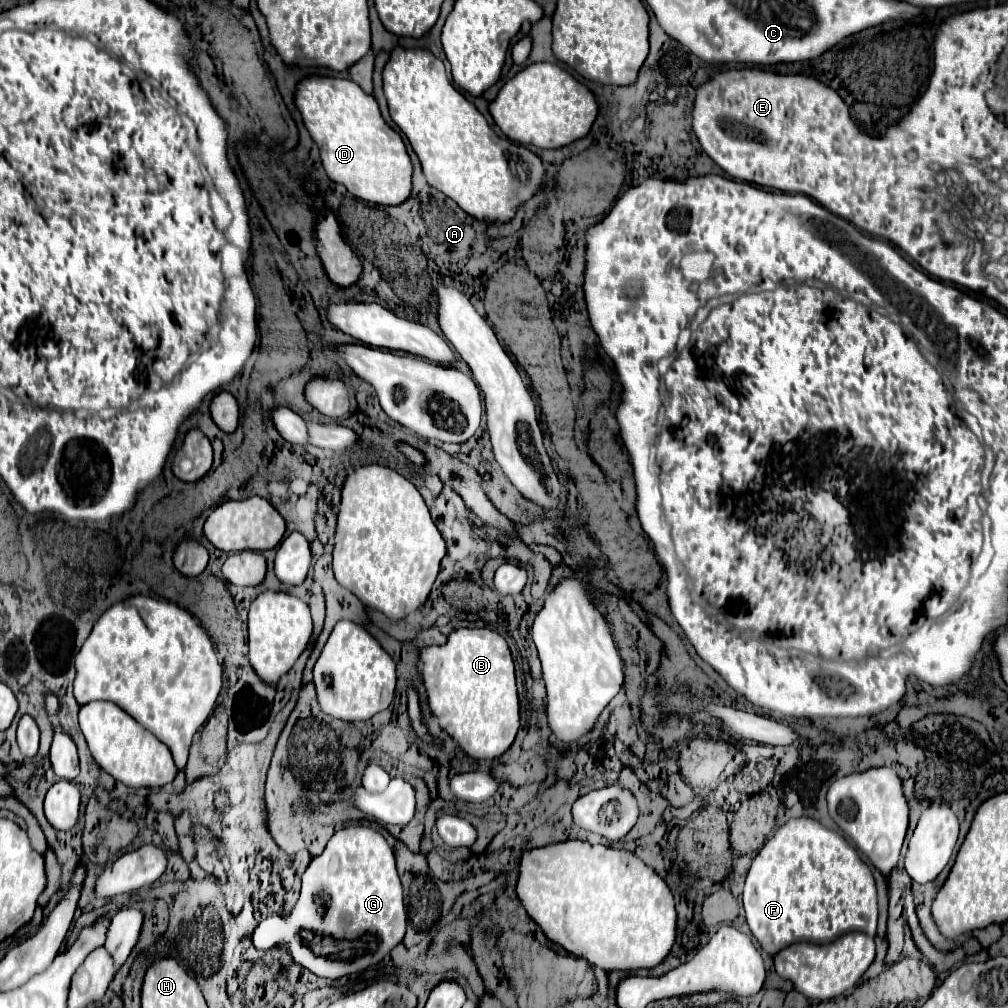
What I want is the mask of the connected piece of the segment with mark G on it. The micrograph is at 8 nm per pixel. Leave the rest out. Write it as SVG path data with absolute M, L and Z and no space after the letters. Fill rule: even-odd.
M350 825L350 827L338 829L328 841L324 853L312 859L310 867L306 869L302 877L302 895L294 911L288 917L268 917L266 921L262 921L252 933L252 941L256 949L262 949L262 951L282 943L288 947L290 955L294 957L298 965L310 969L318 977L340 979L342 975L350 975L350 973L356 973L356 971L362 971L366 967L380 963L384 955L390 953L402 941L406 933L406 919L408 917L406 917L406 907L404 907L404 897L402 897L402 883L396 873L392 847L372 827ZM322 899L328 901L326 909L322 905ZM306 927L312 927L312 931L320 933L320 941L340 941L338 951L334 949L334 955L328 955L328 957L314 953L300 937L300 931Z

